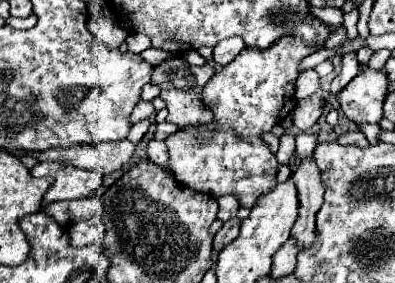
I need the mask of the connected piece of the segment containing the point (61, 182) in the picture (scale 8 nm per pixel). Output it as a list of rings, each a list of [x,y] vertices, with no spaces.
[[[38,162],[30,170],[30,174],[54,178],[52,186],[44,194],[46,202],[42,204],[72,200],[72,198],[86,198],[100,186],[100,180],[102,180],[102,174],[96,170],[80,170],[60,162]]]

